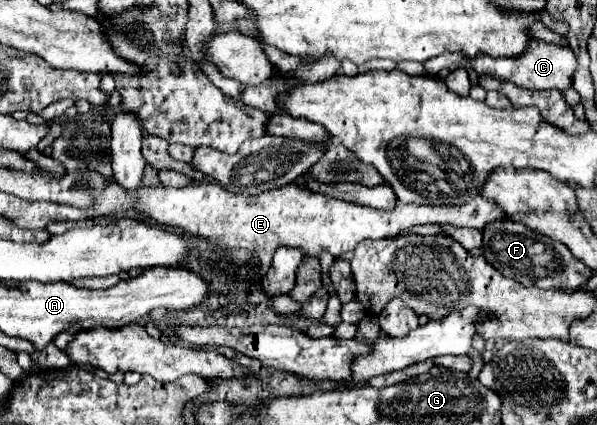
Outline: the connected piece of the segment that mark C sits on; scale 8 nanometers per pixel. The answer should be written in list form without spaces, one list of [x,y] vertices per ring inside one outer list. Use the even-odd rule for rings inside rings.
[[[530,40],[530,46],[524,56],[518,58],[490,58],[490,56],[478,56],[474,62],[470,62],[474,72],[478,74],[490,74],[500,80],[510,80],[520,88],[528,90],[568,90],[572,88],[572,76],[578,68],[578,58],[572,52],[572,48],[562,48],[556,44],[548,44],[544,40]]]

